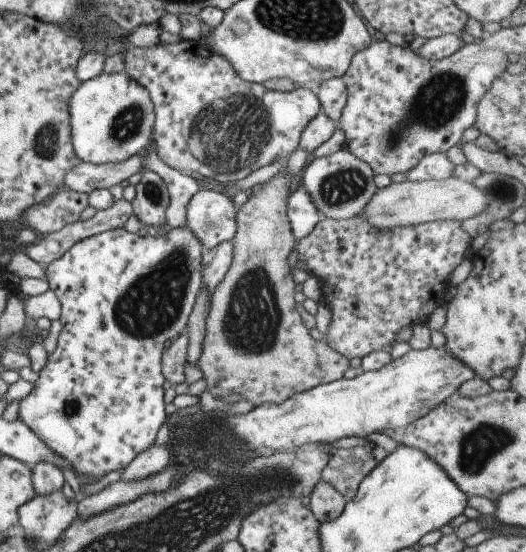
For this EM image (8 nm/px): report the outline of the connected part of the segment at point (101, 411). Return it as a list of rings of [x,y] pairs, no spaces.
[[[185,225],[183,229],[171,229],[167,232],[159,233],[159,235],[141,235],[141,233],[132,233],[124,228],[115,228],[106,232],[91,235],[78,241],[59,259],[52,261],[45,268],[46,277],[49,287],[59,298],[63,323],[63,329],[57,341],[55,351],[47,357],[45,367],[39,371],[39,379],[35,381],[33,389],[25,399],[20,401],[19,417],[25,425],[29,425],[29,429],[39,435],[39,439],[59,457],[63,457],[67,463],[71,463],[71,467],[83,475],[83,477],[93,477],[93,479],[101,479],[107,473],[113,470],[120,470],[121,467],[130,469],[135,460],[143,451],[147,451],[149,447],[155,445],[157,434],[161,427],[167,422],[167,414],[165,413],[164,403],[164,380],[162,374],[162,363],[165,360],[165,343],[177,339],[181,333],[187,331],[189,323],[189,315],[195,305],[198,292],[201,287],[201,261],[205,247],[201,243],[201,239],[189,229],[189,225]]]

